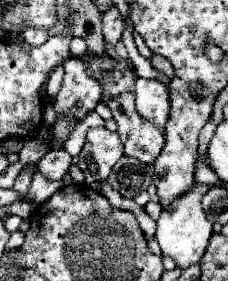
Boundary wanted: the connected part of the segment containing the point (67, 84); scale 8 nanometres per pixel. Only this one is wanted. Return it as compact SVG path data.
M68 58L64 70L64 82L54 102L56 118L64 116L64 112L72 112L72 108L80 108L80 120L84 120L100 102L102 88L86 74L86 64L80 58Z

